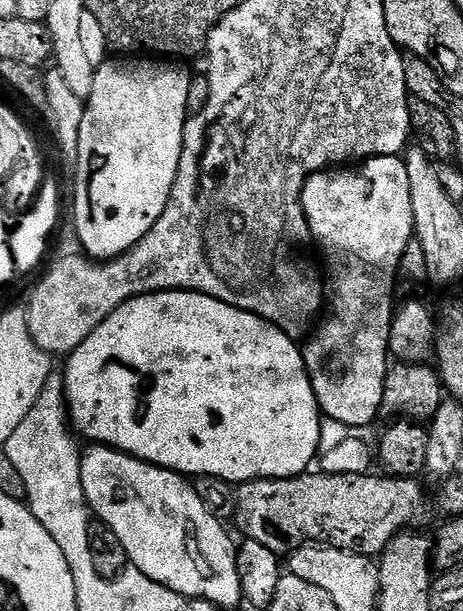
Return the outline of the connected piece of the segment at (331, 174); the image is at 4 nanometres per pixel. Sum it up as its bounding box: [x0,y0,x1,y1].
[302,155,414,429]

